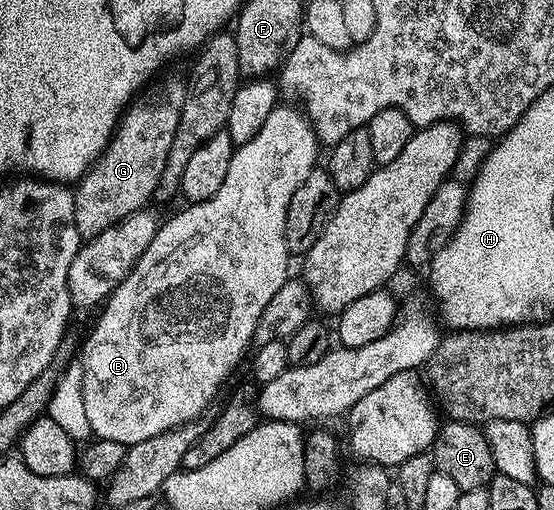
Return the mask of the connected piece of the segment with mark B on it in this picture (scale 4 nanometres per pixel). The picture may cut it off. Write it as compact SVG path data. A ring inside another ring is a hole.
M286 103L276 105L273 111L269 111L269 119L265 119L265 124L261 126L261 131L249 139L249 143L238 146L229 159L229 171L225 175L225 183L221 183L221 188L213 199L208 201L196 201L188 204L187 209L172 215L168 221L164 220L159 226L157 235L153 237L153 243L141 255L141 259L132 267L130 275L113 290L102 306L103 314L99 317L99 322L91 329L91 334L87 337L87 342L81 345L81 364L83 366L83 394L85 395L85 415L89 418L89 427L92 434L98 439L109 439L113 443L122 445L136 445L145 439L153 439L170 429L176 429L179 425L186 425L188 421L193 421L204 416L203 408L214 399L219 393L219 388L227 381L227 376L238 367L248 356L252 348L257 323L261 319L261 311L269 304L269 299L273 299L273 294L289 279L287 273L287 240L285 239L285 219L289 211L289 203L293 195L297 195L297 187L305 183L305 179L310 173L316 172L315 160L319 157L321 142L315 135L315 128L311 125L311 120L307 118L302 108Z

